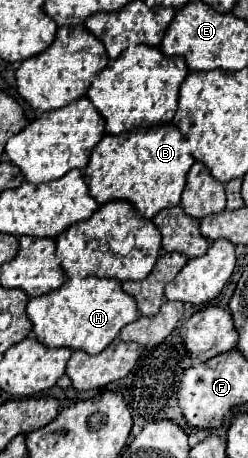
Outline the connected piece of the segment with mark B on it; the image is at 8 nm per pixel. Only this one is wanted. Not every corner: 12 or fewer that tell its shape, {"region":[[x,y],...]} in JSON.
{"region":[[173,123],[105,135],[85,179],[143,217],[179,205],[195,159]]}

